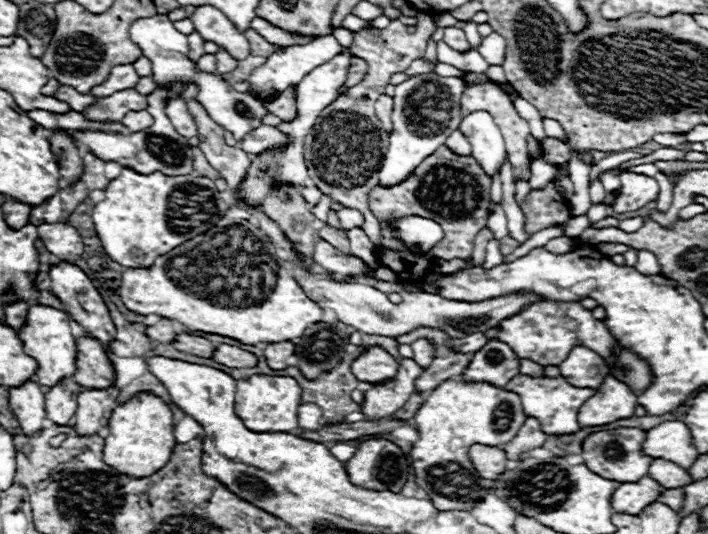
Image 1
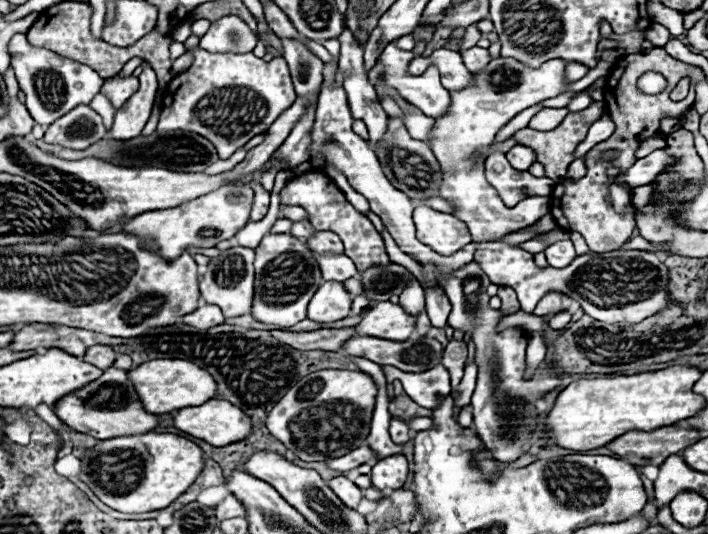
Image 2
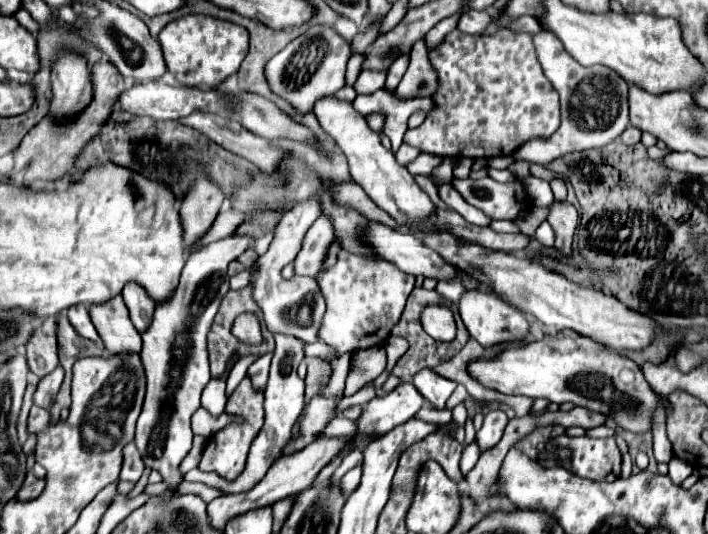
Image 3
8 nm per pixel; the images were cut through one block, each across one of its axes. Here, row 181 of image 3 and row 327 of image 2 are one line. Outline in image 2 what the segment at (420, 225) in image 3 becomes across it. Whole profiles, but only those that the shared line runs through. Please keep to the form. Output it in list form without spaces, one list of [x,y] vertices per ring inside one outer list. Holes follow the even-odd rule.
[[[378,302],[362,314],[362,322],[354,330],[362,336],[374,336],[384,340],[406,340],[412,336],[416,318],[406,314],[402,306],[392,302]]]

